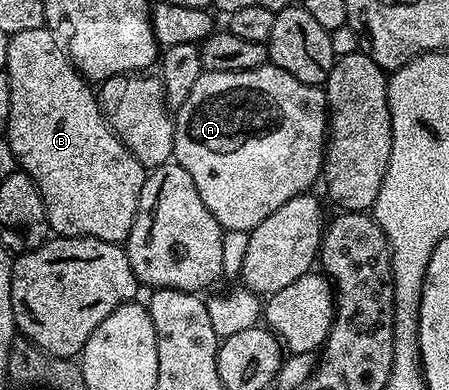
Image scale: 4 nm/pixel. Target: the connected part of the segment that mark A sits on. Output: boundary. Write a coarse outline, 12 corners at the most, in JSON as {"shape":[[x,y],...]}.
{"shape":[[205,71],[175,163],[227,231],[319,181],[328,93]]}

